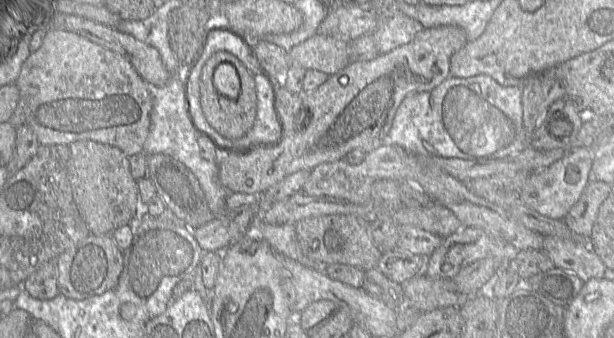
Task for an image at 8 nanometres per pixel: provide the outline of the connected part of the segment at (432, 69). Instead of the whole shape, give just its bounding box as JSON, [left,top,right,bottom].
[217,26,467,194]

